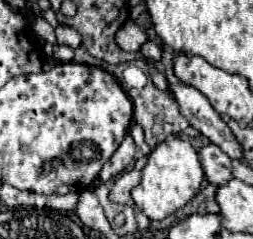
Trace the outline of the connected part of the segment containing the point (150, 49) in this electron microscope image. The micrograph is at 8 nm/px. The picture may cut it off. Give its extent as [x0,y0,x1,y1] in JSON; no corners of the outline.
[139,41,161,61]

